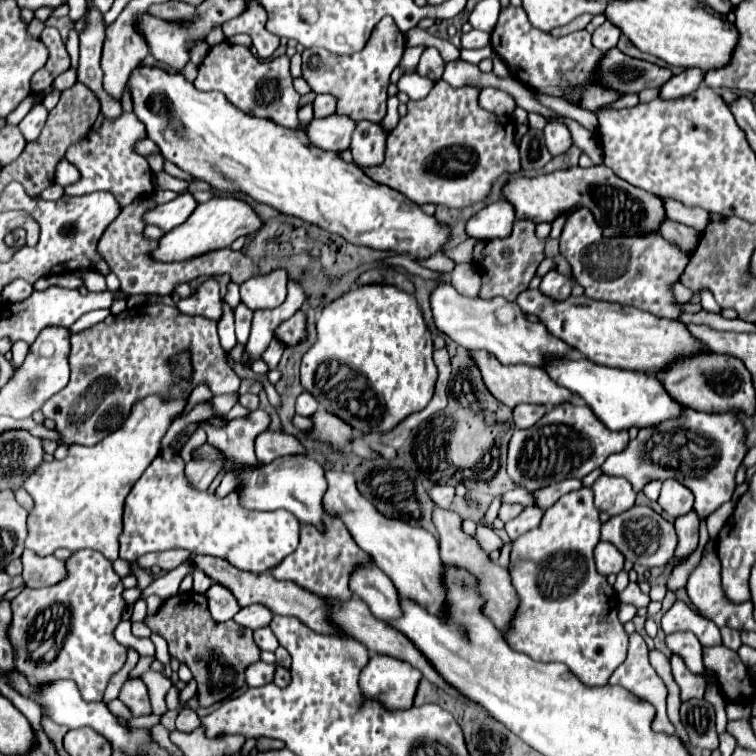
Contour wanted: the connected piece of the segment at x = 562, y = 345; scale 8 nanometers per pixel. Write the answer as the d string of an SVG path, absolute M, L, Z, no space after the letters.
M438 284L436 290L430 296L430 302L432 302L432 312L434 312L434 324L438 326L440 332L444 332L448 338L452 338L454 342L458 342L464 348L470 348L470 350L488 350L502 364L528 364L528 366L546 368L550 364L550 360L572 358L574 352L576 352L564 340L552 336L542 322L530 322L526 318L526 314L520 310L520 306L516 302L508 302L506 298L492 298L492 300L468 298L468 296L458 294L452 284Z

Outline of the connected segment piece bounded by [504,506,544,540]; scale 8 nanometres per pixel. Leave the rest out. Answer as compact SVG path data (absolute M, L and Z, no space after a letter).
M524 506L524 510L512 522L508 522L504 526L508 536L510 536L510 540L516 540L520 534L536 528L540 524L542 516L544 516L544 510L540 510L538 506Z

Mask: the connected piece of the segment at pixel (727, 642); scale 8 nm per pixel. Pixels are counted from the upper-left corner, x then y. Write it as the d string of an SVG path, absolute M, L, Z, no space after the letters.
M722 627L720 629L722 644L734 651L742 645L741 632L738 630L731 629L729 627Z

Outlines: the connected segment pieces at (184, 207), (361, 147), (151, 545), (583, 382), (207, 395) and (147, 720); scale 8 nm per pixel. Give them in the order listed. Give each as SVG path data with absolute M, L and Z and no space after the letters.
M182 194L172 202L154 206L150 210L144 212L144 222L146 224L154 224L158 228L162 228L164 232L176 228L180 222L184 222L188 218L188 214L196 208L196 200L192 198L192 194Z
M356 122L352 134L352 156L356 166L378 166L384 160L388 130L380 122Z
M168 446L160 450L160 454L154 458L154 462L146 468L146 472L140 476L140 480L132 486L126 504L124 504L124 530L120 536L120 558L136 562L146 552L160 552L170 548L186 548L192 554L212 554L230 560L240 570L252 570L252 572L268 572L272 566L276 566L282 558L294 552L299 544L300 522L296 516L288 512L264 512L246 510L238 504L236 494L228 494L226 498L218 500L214 494L198 492L194 490L186 478L184 478L184 460L174 450L174 446Z
M586 358L564 362L564 366L548 366L546 372L556 384L568 388L572 394L578 394L610 430L630 430L632 426L636 426L638 430L646 426L652 428L670 418L680 418L686 410L686 406L676 402L664 390L660 378L652 374L602 366Z
M200 384L200 386L196 387L192 391L185 410L177 418L186 415L197 403L210 400L213 398L213 396L214 395L212 394L208 386L206 386L206 384Z
M151 714L150 716L133 717L127 722L130 728L150 728L153 725L158 724L160 720L161 716Z

